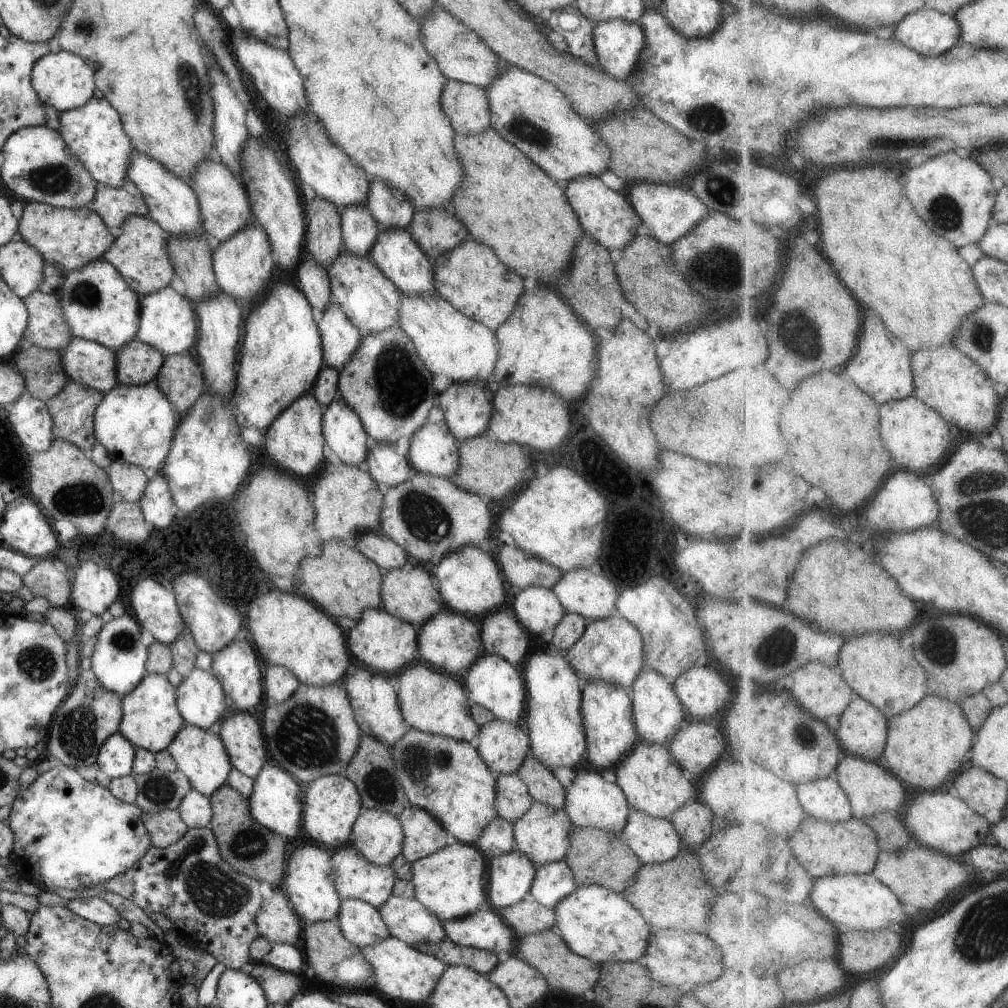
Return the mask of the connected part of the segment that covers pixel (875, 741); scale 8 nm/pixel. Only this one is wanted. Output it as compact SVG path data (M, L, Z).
M857 695L840 722L837 733L847 754L872 761L884 758L889 742L888 718L876 704Z

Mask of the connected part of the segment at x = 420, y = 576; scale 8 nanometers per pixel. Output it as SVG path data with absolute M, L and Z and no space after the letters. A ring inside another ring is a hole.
M406 563L398 570L390 570L384 572L382 576L382 608L386 612L390 612L392 616L410 622L416 628L424 626L424 622L428 622L432 616L436 616L440 610L443 610L444 604L440 593L435 585L434 577L424 570Z

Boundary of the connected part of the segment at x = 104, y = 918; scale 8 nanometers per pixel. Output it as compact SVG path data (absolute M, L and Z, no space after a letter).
M102 896L68 900L66 906L84 920L100 926L117 926L121 916Z

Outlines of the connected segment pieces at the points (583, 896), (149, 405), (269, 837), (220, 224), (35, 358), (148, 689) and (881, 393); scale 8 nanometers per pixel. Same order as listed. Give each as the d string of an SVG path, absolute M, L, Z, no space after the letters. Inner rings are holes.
M577 886L558 906L554 906L555 930L578 956L583 956L599 965L604 962L639 961L648 950L648 922L626 900L622 893L606 887Z
M155 380L142 386L119 385L104 395L94 412L94 436L112 459L138 466L150 475L162 472L179 420L177 408L162 394Z
M226 784L220 786L209 796L212 805L212 820L209 829L214 833L222 858L240 874L246 874L258 881L266 881L274 888L279 888L288 853L286 840L271 830L258 824L250 814L249 800Z
M214 160L202 162L198 166L198 170L194 172L194 176L190 176L190 180L187 183L196 193L196 198L198 198L200 216L202 216L202 228L220 242L228 240L230 236L238 234L246 226L257 222L252 214L252 207L250 202L248 202L248 195L246 194L244 184L220 160L218 162L214 162Z
M39 346L20 349L15 353L12 364L24 378L26 394L46 401L64 388L70 377L62 370L60 356L59 350Z
M147 672L144 680L130 694L121 697L122 720L118 732L136 749L142 748L153 753L166 750L174 736L185 725L176 706L176 698L175 687L168 681L166 675Z
M870 316L866 320L866 330L862 330L860 352L850 362L848 372L854 378L862 390L866 390L870 396L878 398L880 404L910 398L916 393L916 373L914 368L915 353L905 342L894 336L892 330L884 324L880 316Z

